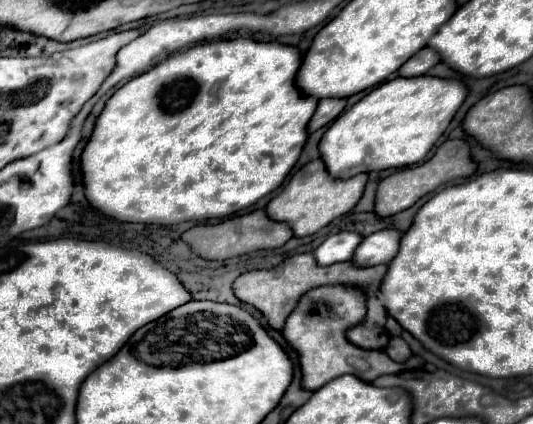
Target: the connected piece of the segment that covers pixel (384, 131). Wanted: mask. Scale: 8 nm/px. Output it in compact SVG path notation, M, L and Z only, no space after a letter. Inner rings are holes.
M417 76L383 82L373 88L363 100L345 110L325 132L319 150L333 178L351 178L361 172L401 168L421 162L439 136L445 132L469 88L459 78Z

